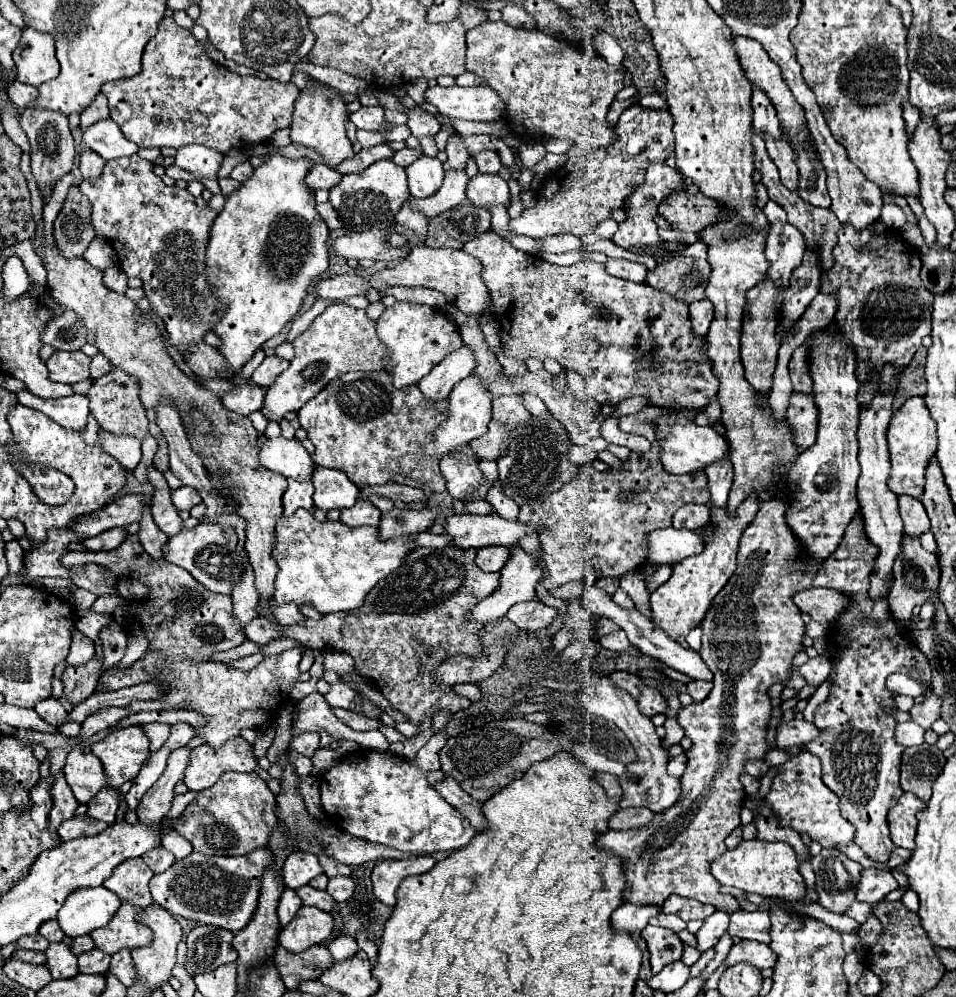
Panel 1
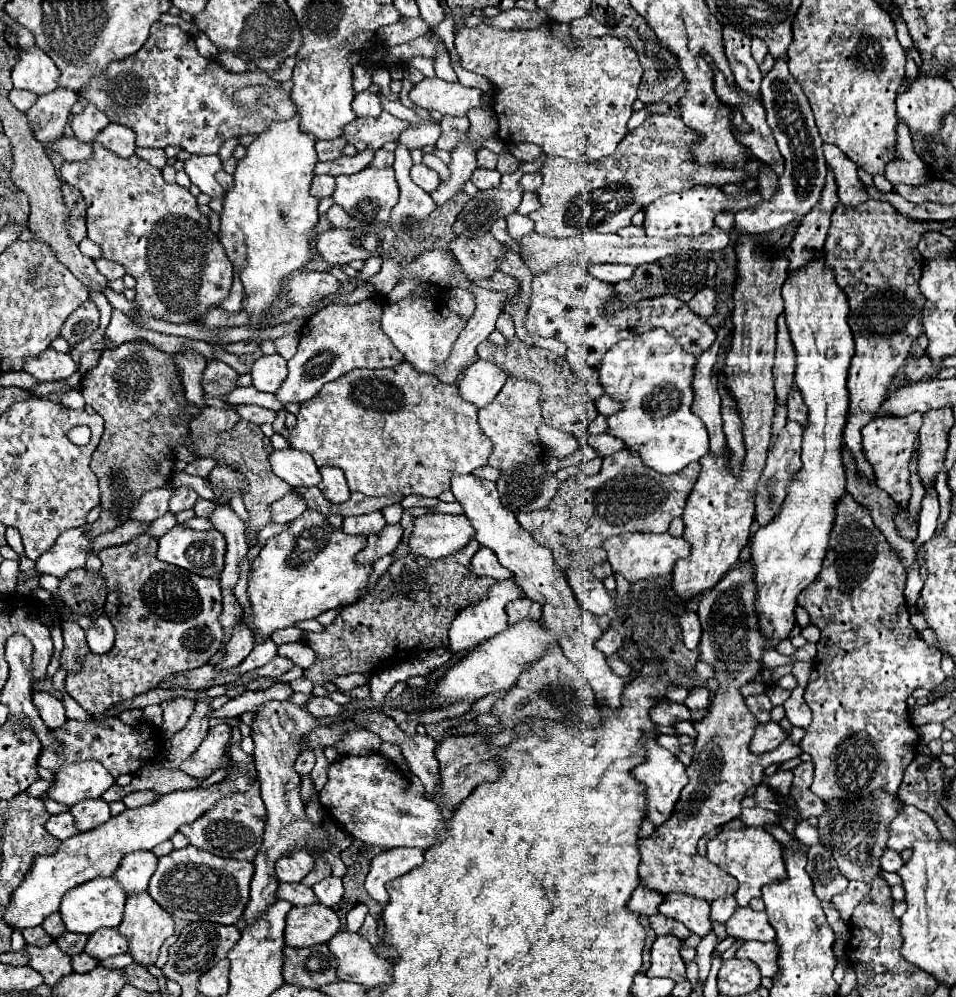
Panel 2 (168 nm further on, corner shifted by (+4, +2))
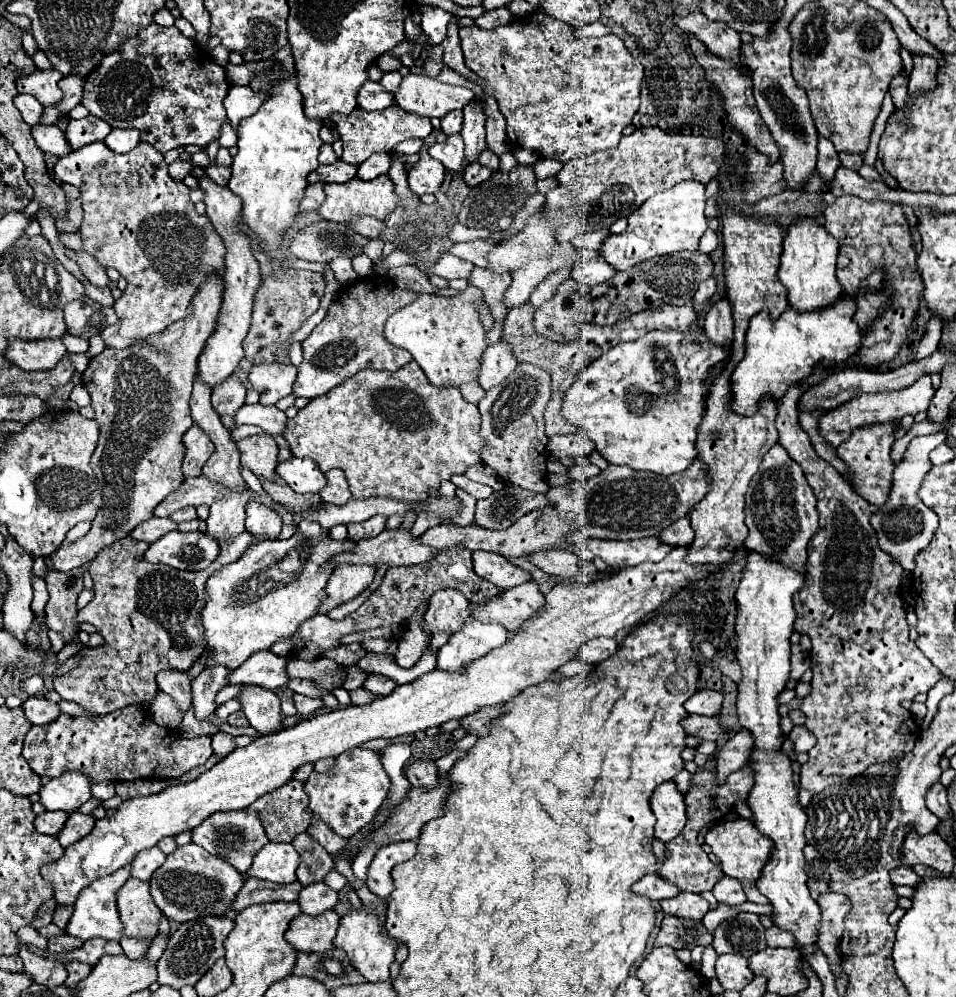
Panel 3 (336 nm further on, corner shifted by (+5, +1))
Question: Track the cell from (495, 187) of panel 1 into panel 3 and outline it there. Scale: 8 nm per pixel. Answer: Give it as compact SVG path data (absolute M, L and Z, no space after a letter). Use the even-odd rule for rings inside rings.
M472 162L472 164L468 164L464 168L464 180L472 188L478 186L478 184L482 184L482 182L486 182L486 180L490 180L490 176L492 176L492 170L486 168L486 166L482 166L482 164L478 164L478 162Z

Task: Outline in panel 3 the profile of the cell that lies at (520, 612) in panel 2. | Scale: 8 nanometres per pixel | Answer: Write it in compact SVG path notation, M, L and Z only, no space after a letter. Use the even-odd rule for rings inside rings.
M534 582L506 590L498 600L488 602L472 612L478 620L500 622L508 630L518 630L538 608L544 606L544 594Z

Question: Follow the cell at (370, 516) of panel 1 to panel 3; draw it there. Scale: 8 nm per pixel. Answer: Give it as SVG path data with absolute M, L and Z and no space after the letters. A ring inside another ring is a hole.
M372 516L364 522L358 522L358 524L348 524L348 538L358 542L358 540L364 540L364 538L374 538L378 536L382 530L386 528L386 518L384 516Z

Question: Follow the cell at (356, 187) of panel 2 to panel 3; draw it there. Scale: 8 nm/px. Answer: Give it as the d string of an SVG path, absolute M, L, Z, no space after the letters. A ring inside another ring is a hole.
M388 174L378 176L376 180L368 180L368 182L354 178L346 184L326 184L324 192L326 192L326 200L324 200L324 204L320 206L318 212L324 220L330 220L330 222L346 222L350 216L372 216L372 218L384 220L398 206L394 182L390 180Z

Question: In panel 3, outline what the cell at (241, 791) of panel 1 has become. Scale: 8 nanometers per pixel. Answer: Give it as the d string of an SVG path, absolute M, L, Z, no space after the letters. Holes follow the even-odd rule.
M232 810L232 812L216 812L208 816L200 826L192 830L192 842L206 848L212 856L220 856L228 864L232 864L238 872L246 872L252 866L256 852L268 844L268 836L264 832L262 820L256 812L250 810Z

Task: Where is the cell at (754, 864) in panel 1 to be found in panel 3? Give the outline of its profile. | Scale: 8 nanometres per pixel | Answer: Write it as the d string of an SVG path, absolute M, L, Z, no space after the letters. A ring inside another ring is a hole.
M728 820L728 822L722 822L718 826L714 826L712 830L708 830L706 834L706 844L712 848L712 852L718 856L720 860L720 866L722 862L726 862L726 868L728 868L728 874L738 878L746 890L746 896L748 894L756 894L758 898L754 898L754 902L764 902L762 894L758 892L756 888L756 880L760 878L760 872L764 868L764 864L770 860L772 856L772 840L762 836L756 828L754 828L754 822L750 820ZM750 862L750 864L748 864ZM750 868L750 872L746 872Z

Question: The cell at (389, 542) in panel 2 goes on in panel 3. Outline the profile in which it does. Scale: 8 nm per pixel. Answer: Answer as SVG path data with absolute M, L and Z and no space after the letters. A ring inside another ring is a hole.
M340 564L334 568L326 592L328 598L320 606L320 614L328 614L332 608L356 598L374 580L376 568L366 564Z

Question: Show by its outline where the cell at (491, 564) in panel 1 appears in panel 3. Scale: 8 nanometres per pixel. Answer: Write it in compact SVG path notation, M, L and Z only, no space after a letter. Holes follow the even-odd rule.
M476 550L472 554L472 560L474 560L474 572L480 578L496 584L502 590L508 590L512 586L518 586L518 584L524 584L524 582L530 580L528 572L510 564L500 554L486 552L486 550Z

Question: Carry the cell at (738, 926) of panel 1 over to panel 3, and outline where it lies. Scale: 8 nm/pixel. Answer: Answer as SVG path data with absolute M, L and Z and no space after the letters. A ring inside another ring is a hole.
M768 928L766 930L766 944L770 948L794 948L794 936L790 936L790 932L782 932L780 928Z

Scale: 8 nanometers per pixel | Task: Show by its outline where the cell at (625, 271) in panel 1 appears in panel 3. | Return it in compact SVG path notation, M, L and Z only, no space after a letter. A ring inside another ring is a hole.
M602 258L578 260L572 268L572 276L584 286L602 284L602 282L614 278L614 274L616 274L616 268L610 268L610 264L606 264L606 260L602 260Z

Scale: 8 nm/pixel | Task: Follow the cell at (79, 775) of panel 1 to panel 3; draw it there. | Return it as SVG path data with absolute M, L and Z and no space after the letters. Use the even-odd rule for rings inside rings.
M64 772L42 786L40 802L46 810L64 810L70 814L92 798L90 786L92 780L84 772Z

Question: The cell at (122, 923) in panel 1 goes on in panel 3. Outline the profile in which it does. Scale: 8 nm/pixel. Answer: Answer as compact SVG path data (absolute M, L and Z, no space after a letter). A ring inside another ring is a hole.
M94 938L94 940L86 940L82 948L74 950L74 952L68 952L68 954L62 954L62 956L54 956L54 958L58 958L60 962L78 960L78 962L94 966L106 954L112 954L112 956L116 954L118 956L118 954L124 954L124 950L122 950L120 942L116 942L116 940L98 940L98 938Z

